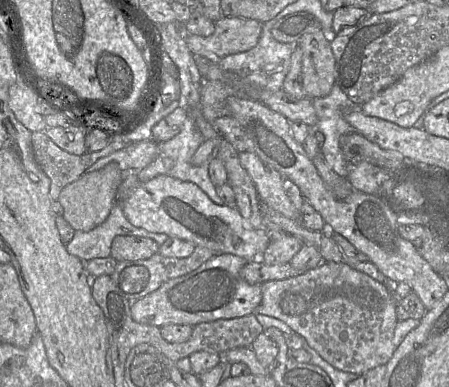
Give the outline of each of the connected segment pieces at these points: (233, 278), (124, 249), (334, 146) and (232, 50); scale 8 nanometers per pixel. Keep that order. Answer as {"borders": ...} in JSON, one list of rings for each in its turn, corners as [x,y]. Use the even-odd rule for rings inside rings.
{"borders":[[[[228,253],[217,254],[214,257],[212,257],[211,259],[209,259],[208,261],[206,261],[205,263],[203,263],[196,270],[194,270],[186,275],[171,279],[171,280],[163,283],[157,290],[144,296],[143,298],[138,299],[137,301],[131,301],[131,302],[133,302],[131,304],[132,318],[138,323],[152,325],[152,326],[156,326],[156,327],[160,328],[167,324],[185,324],[185,325],[195,326],[202,322],[211,322],[211,321],[215,321],[215,320],[219,320],[219,319],[239,318],[239,317],[243,317],[243,316],[246,316],[249,314],[253,314],[256,312],[257,307],[260,305],[260,303],[262,301],[262,284],[249,284],[241,277],[240,271],[248,262],[249,261],[246,260],[245,258],[236,256],[233,254],[228,254]]],[[[117,235],[111,244],[111,256],[119,261],[148,259],[159,252],[160,245],[153,239],[133,235]]],[[[337,84],[333,85],[327,96],[314,98],[312,103],[318,118],[316,129],[325,137],[324,143],[321,146],[321,152],[331,169],[339,176],[347,178],[347,166],[340,148],[340,137],[344,134],[357,131],[345,120],[344,112],[361,105],[356,105]]],[[[221,17],[208,37],[188,35],[186,44],[194,56],[222,58],[255,47],[262,34],[261,22],[242,17]]]]}

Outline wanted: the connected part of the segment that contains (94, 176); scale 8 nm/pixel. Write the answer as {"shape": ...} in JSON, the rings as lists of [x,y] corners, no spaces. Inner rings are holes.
{"shape":[[[110,163],[95,172],[85,172],[79,179],[65,186],[58,201],[63,207],[63,217],[74,230],[88,232],[103,223],[117,202],[117,191],[124,179],[117,163]]]}

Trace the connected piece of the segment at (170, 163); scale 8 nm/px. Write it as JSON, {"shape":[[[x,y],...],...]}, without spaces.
{"shape":[[[187,114],[182,130],[173,138],[157,144],[158,156],[147,167],[137,172],[139,181],[146,182],[158,175],[168,175],[182,181],[194,183],[203,190],[216,205],[226,206],[224,201],[216,193],[216,187],[211,182],[208,174],[208,165],[195,166],[192,164],[192,157],[203,141],[203,136]]]}

